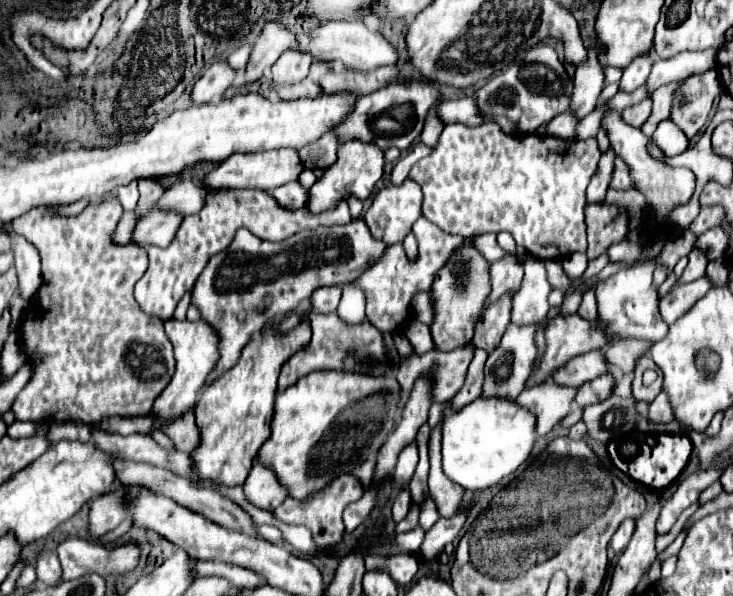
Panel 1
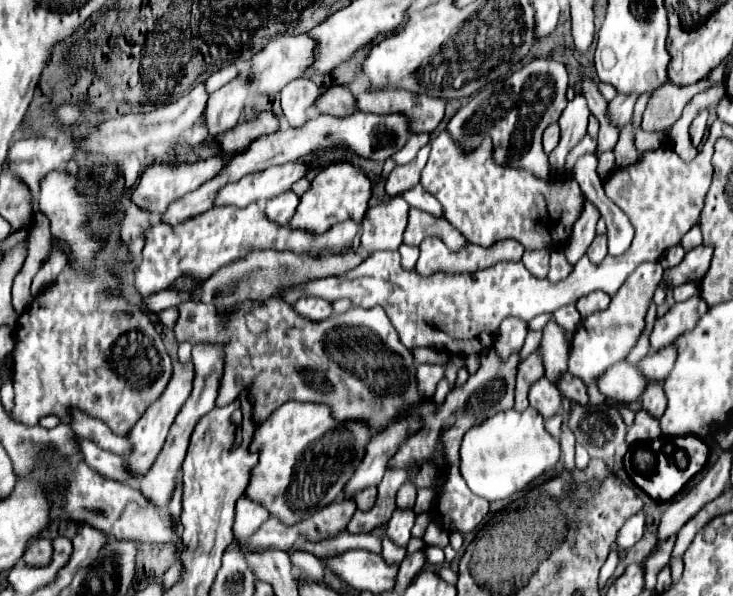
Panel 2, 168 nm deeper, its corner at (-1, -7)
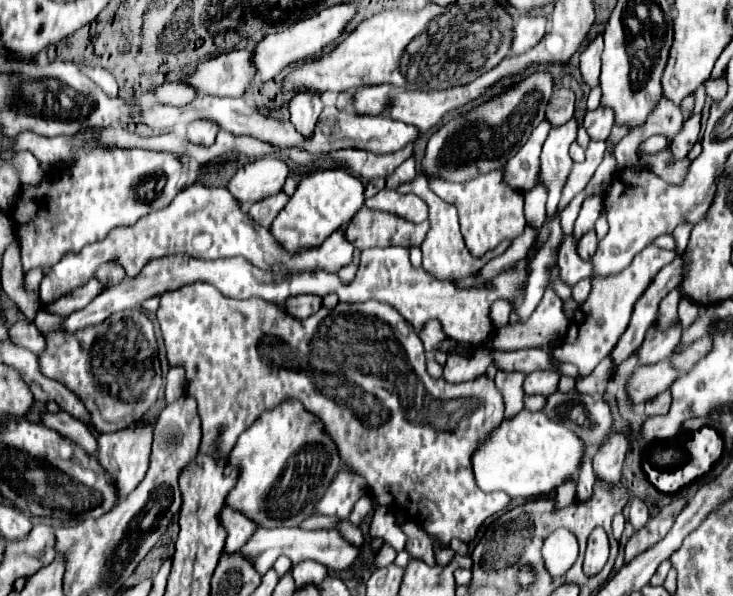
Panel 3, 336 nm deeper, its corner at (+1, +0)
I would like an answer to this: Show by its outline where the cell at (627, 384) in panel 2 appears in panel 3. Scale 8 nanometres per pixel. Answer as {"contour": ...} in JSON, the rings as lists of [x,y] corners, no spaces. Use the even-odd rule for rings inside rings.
{"contour":[[[668,360],[654,366],[638,366],[626,380],[626,394],[630,394],[630,402],[644,404],[648,398],[668,390],[676,376],[678,372],[668,364]]]}

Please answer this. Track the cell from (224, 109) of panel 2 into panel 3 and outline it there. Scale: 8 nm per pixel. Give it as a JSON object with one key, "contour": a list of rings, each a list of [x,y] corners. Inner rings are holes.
{"contour":[[[194,120],[188,126],[188,140],[192,144],[200,144],[200,146],[212,146],[218,134],[218,126],[214,126],[210,120]]]}

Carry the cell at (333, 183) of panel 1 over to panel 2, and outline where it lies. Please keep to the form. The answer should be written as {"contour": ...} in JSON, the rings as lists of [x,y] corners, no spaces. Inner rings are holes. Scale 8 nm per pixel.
{"contour":[[[346,161],[330,163],[312,179],[310,189],[300,197],[300,205],[298,205],[292,221],[288,221],[288,227],[304,229],[304,231],[320,235],[320,233],[328,231],[332,225],[348,221],[348,219],[360,223],[364,213],[368,211],[370,189],[372,189],[370,179],[352,163],[346,163]]]}

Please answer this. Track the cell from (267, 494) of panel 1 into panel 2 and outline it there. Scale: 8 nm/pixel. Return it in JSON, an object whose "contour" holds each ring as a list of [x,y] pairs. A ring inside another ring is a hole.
{"contour":[[[240,497],[236,503],[236,517],[234,517],[234,537],[244,541],[252,537],[258,527],[268,519],[268,511],[260,509],[254,501],[248,501],[246,497]]]}

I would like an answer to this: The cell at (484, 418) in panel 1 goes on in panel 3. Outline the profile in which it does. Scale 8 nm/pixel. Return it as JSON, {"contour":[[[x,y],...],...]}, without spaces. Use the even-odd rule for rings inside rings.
{"contour":[[[522,410],[514,418],[502,420],[474,450],[472,470],[476,486],[484,492],[502,490],[512,500],[536,500],[554,494],[554,490],[578,472],[584,456],[582,440],[564,426],[550,422],[544,412]]]}

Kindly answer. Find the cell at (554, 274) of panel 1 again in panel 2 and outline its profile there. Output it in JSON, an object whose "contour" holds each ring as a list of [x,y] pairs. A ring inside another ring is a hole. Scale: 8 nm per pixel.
{"contour":[[[568,305],[568,307],[558,309],[558,311],[554,313],[554,319],[556,319],[556,323],[558,323],[560,327],[564,327],[564,329],[568,329],[568,331],[574,331],[582,317],[580,317],[576,305]]]}

